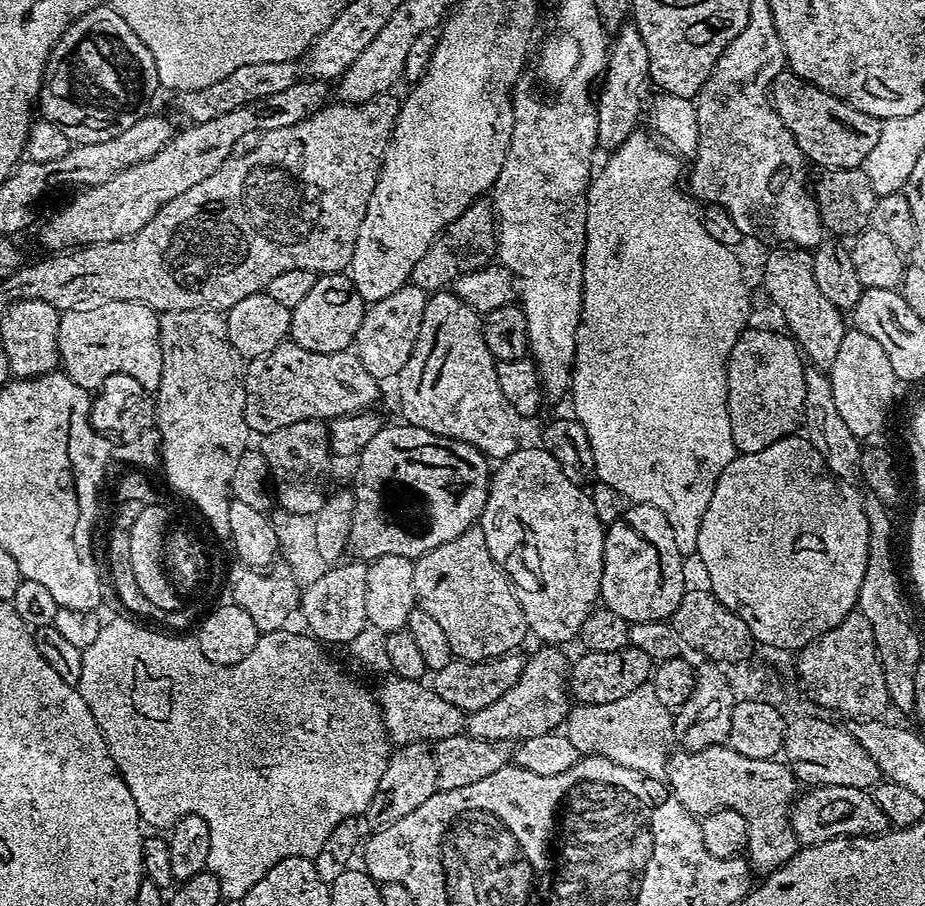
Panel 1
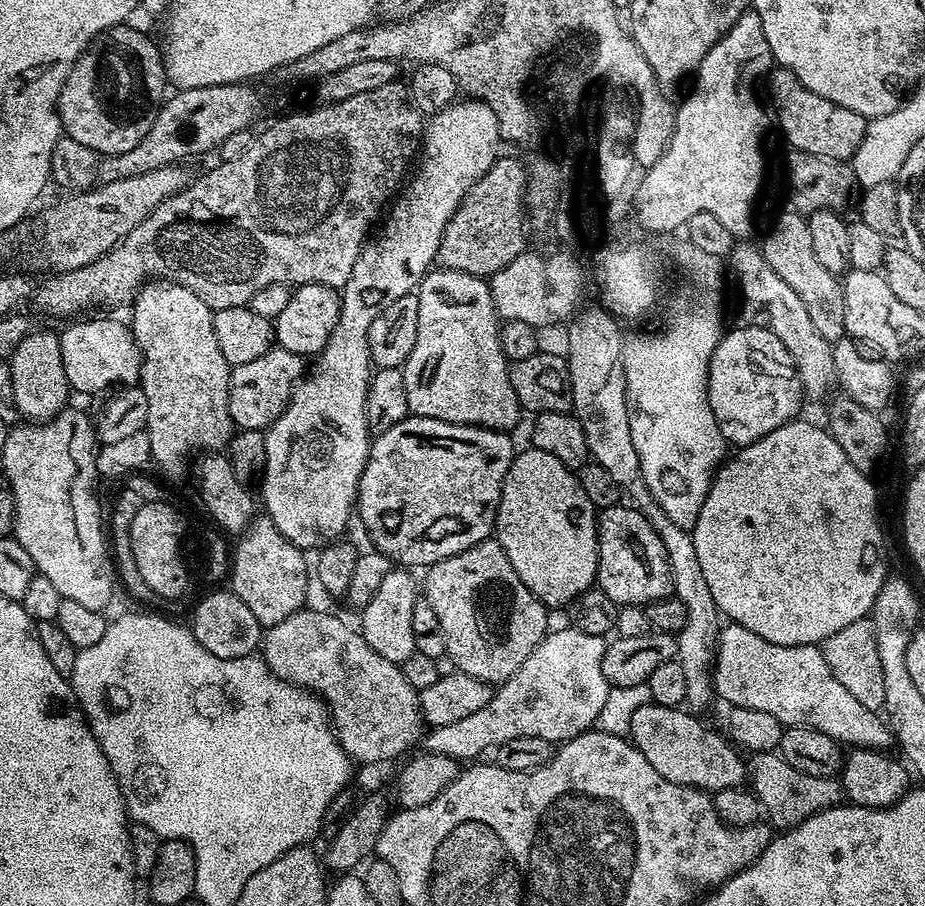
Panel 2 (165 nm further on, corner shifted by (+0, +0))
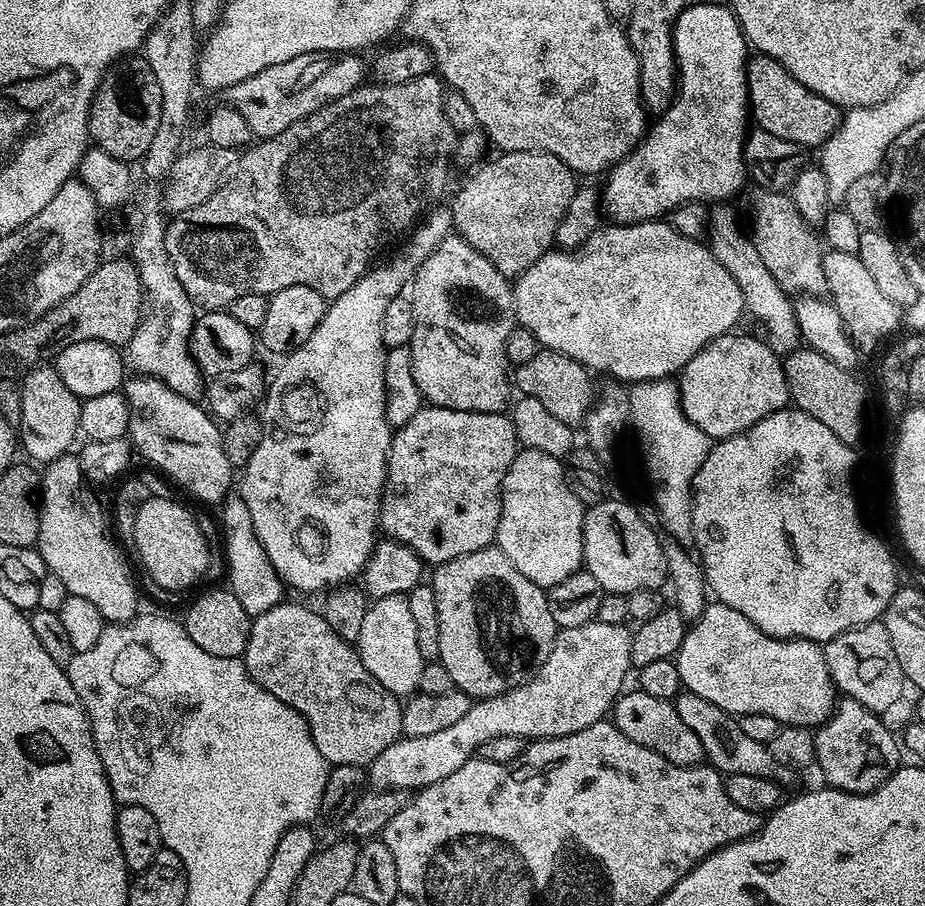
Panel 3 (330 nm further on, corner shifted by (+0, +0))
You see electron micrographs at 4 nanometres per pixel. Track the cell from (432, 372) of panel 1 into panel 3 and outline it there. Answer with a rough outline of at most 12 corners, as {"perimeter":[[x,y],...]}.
{"perimeter":[[449,236],[410,284],[429,405],[504,412],[514,288]]}

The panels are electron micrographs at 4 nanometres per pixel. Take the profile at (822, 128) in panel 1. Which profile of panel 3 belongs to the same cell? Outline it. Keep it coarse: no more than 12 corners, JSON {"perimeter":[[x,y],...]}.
{"perimeter":[[777,60],[748,62],[755,127],[819,149],[842,119]]}

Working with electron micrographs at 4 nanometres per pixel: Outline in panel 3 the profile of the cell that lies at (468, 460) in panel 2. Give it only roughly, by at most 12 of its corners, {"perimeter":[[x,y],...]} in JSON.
{"perimeter":[[504,412],[392,433],[383,535],[432,566],[489,547],[517,451]]}

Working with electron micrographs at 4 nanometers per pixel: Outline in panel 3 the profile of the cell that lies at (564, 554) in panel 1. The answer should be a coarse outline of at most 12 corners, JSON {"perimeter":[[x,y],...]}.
{"perimeter":[[520,448],[495,543],[550,590],[581,571],[586,505]]}

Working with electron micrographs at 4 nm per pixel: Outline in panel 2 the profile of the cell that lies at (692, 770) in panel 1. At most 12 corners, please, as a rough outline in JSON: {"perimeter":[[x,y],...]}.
{"perimeter":[[638,706],[628,736],[662,778],[715,789],[737,749],[684,711]]}

